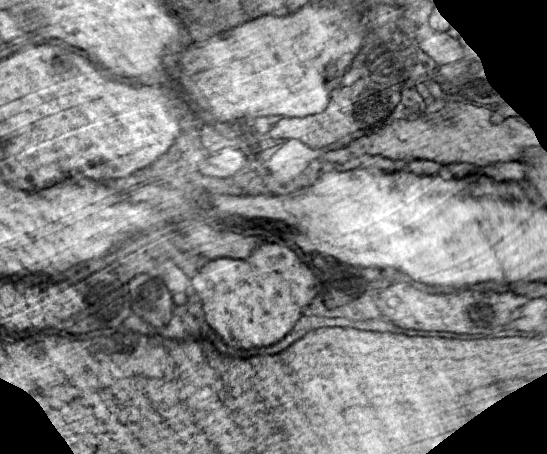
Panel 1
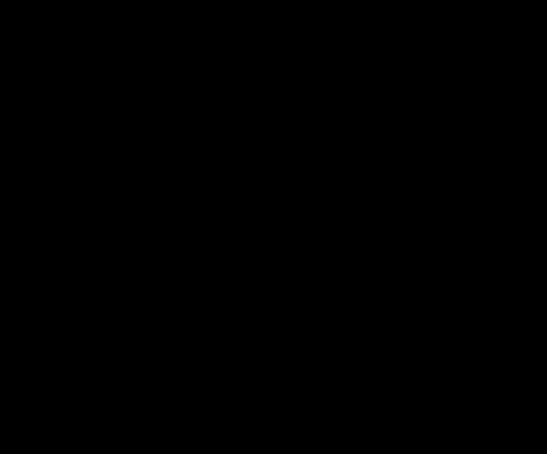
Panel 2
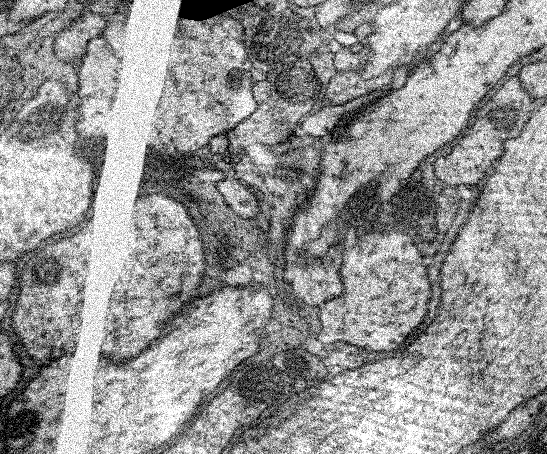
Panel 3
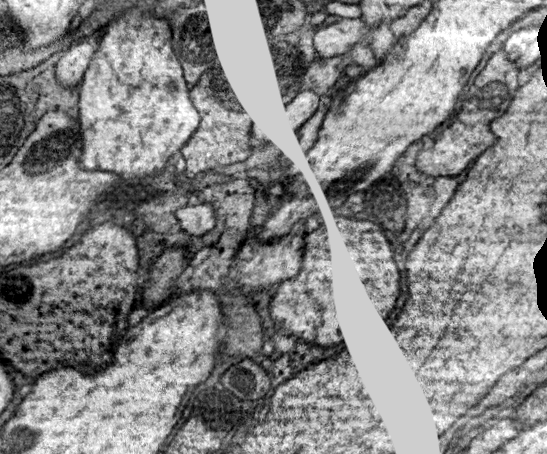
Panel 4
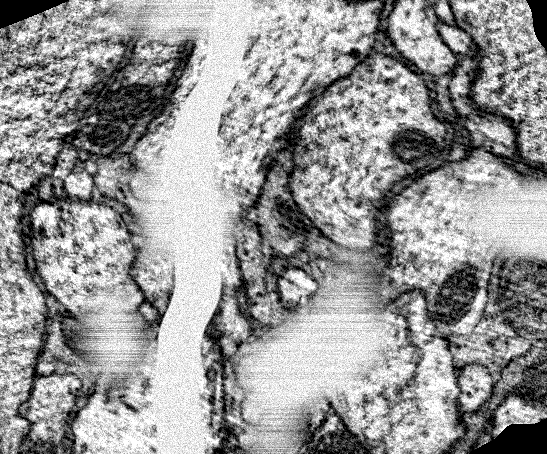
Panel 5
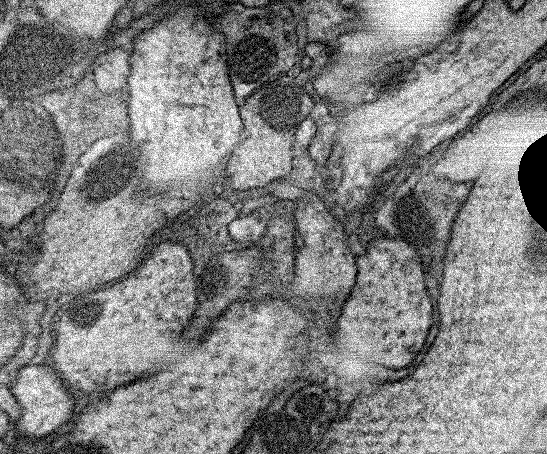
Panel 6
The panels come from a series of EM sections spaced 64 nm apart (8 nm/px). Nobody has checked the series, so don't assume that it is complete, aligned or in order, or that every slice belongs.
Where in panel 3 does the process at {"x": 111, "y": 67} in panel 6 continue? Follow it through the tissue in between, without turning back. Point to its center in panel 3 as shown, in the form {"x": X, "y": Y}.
{"x": 69, "y": 46}

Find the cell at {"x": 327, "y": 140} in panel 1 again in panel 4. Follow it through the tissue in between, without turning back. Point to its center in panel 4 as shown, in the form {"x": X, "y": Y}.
{"x": 229, "y": 98}

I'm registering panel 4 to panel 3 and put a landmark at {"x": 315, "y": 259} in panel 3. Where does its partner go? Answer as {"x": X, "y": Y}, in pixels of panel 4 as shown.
{"x": 268, "y": 250}

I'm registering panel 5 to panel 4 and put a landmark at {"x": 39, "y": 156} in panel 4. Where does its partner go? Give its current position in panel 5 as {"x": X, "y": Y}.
{"x": 468, "y": 277}

